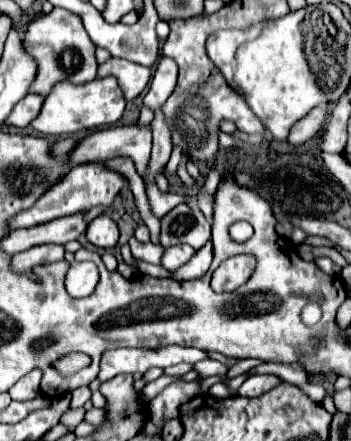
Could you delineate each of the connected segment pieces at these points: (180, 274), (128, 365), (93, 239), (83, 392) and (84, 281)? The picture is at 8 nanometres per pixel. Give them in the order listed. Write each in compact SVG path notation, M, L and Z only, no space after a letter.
M208 241L202 249L198 249L194 253L194 257L184 267L174 271L174 277L176 279L196 279L196 277L202 277L208 271L210 263L212 263L212 243Z
M166 345L162 349L110 349L100 361L100 381L108 381L120 373L146 373L152 367L170 367L178 363L198 363L206 359L206 353L196 347Z
M98 215L88 223L86 237L96 247L114 247L118 243L118 227L108 215Z
M78 387L78 389L74 389L74 391L72 391L72 403L70 403L70 407L72 407L72 409L82 407L82 405L90 399L90 395L92 395L90 387Z
M66 252L65 260L70 268L65 278L65 287L70 296L82 298L93 293L98 281L99 272L93 262L77 262L74 254Z

